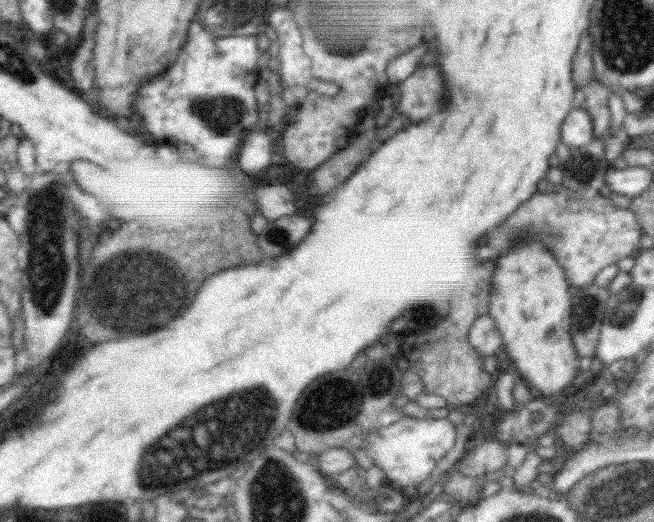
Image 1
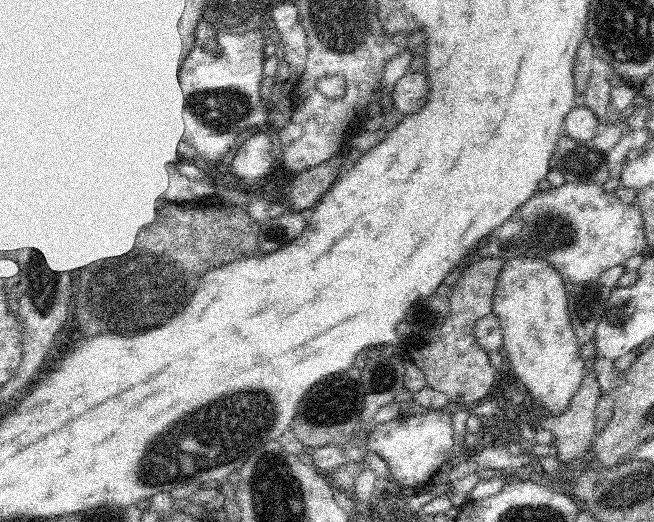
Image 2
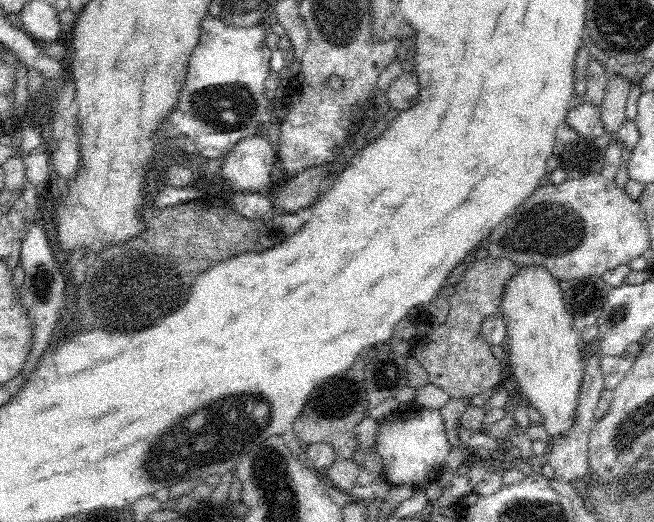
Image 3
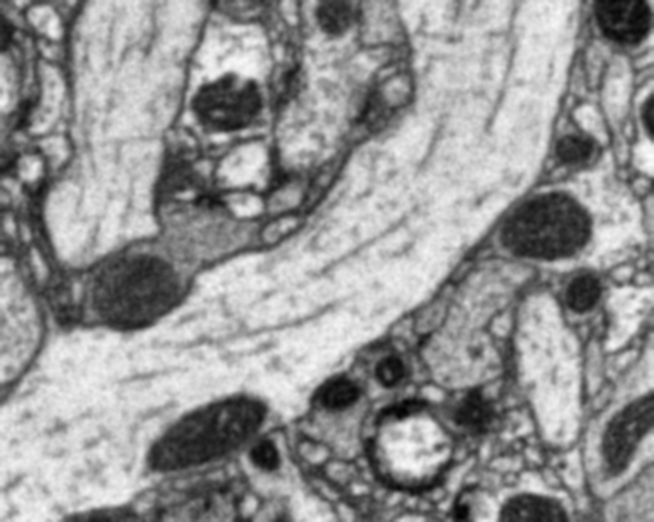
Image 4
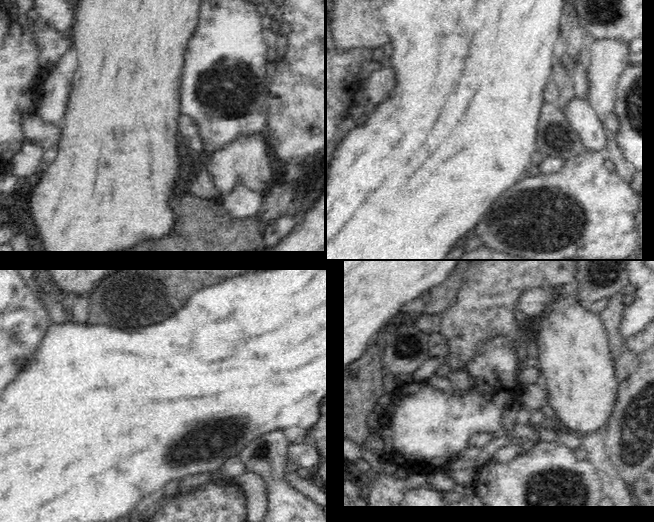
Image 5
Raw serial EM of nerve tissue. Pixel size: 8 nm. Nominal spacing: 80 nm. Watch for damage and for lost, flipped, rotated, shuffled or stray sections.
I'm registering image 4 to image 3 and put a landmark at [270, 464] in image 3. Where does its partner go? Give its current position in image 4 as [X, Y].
[270, 464]

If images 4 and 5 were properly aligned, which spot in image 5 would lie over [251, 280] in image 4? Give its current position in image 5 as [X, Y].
[250, 302]

